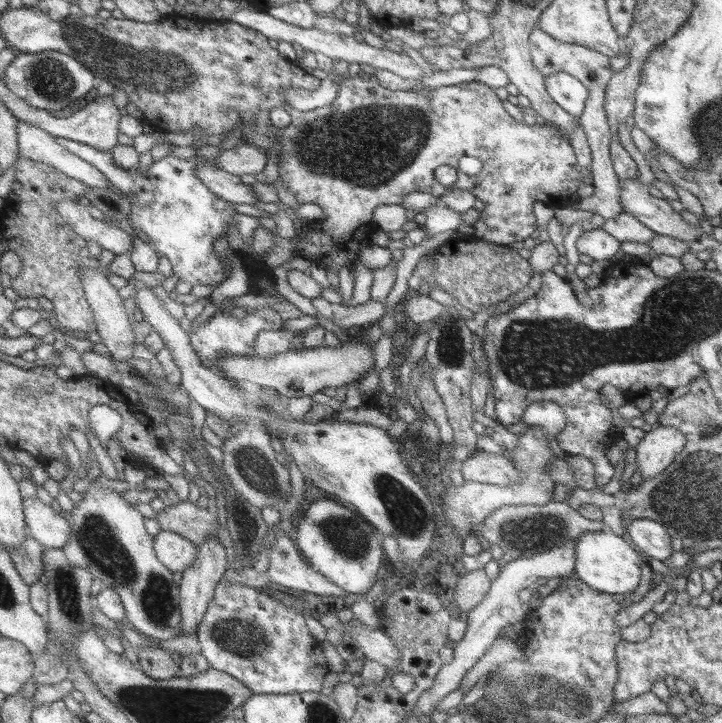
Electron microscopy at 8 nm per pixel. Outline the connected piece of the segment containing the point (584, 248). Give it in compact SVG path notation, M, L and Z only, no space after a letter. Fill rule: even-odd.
M599 228L585 231L576 242L579 253L590 256L593 261L610 260L620 250L620 245L614 236L606 234Z

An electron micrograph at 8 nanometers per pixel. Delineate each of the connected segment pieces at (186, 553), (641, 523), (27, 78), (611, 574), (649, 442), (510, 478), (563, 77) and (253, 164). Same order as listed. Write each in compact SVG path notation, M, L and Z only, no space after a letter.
M161 530L156 536L155 549L162 563L174 573L186 573L196 564L199 546L181 534Z
M634 519L627 527L630 540L651 559L664 563L670 559L674 549L666 527L650 519Z
M56 50L40 54L20 53L9 64L5 72L5 82L19 98L30 105L44 110L62 110L71 104L77 104L98 88L100 79L89 66L73 55Z
M605 529L581 534L575 543L576 563L574 577L594 590L627 595L640 584L640 565L644 562L634 548L611 530Z
M663 422L662 426L653 428L651 432L645 434L641 442L635 447L636 468L640 471L643 480L650 480L664 473L664 470L674 462L678 454L684 449L686 438L674 427Z
M483 450L474 451L472 457L462 461L461 474L464 482L500 487L514 486L522 481L518 470L514 470L514 466L508 458Z
M556 73L545 77L544 86L549 96L557 106L579 117L588 99L588 90L575 76L566 73Z
M240 142L238 146L222 151L217 164L238 176L255 175L266 170L267 159L267 154L259 146Z

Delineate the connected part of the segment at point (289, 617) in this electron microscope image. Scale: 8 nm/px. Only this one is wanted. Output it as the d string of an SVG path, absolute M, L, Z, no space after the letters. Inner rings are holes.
M222 582L217 588L216 596L213 598L213 604L210 605L209 612L206 613L205 620L202 621L200 630L197 634L199 642L202 646L202 652L210 661L210 664L216 670L226 671L228 674L234 675L239 678L246 686L252 688L255 694L302 694L302 693L320 693L324 676L329 672L321 643L319 643L308 631L307 624L305 623L304 615L294 607L285 606L281 601L278 601L278 596L275 593L265 593L256 588L246 586L246 584L234 584L232 582Z

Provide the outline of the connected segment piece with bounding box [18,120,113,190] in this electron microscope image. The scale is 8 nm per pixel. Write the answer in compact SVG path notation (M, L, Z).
M23 120L18 128L19 156L57 167L92 188L113 189L111 180L99 168L62 146L53 134Z

